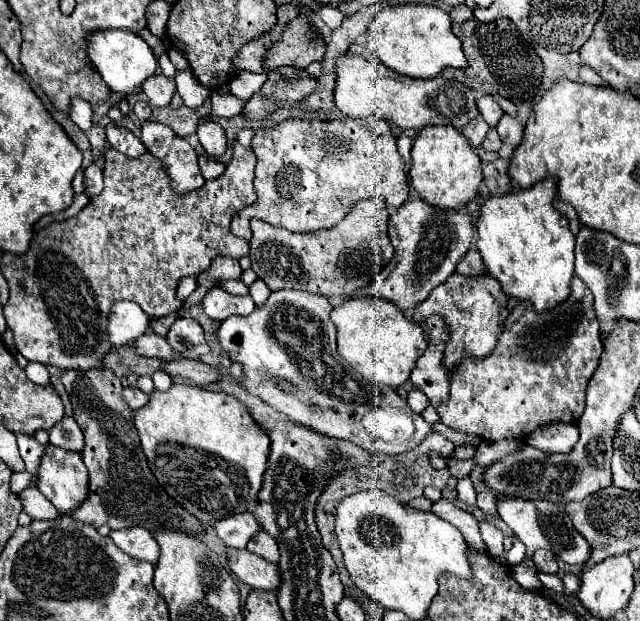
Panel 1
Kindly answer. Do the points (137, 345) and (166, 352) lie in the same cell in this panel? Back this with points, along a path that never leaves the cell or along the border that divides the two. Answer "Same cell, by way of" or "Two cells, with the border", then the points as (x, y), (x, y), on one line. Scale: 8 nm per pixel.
Same cell, by way of (154, 339)

